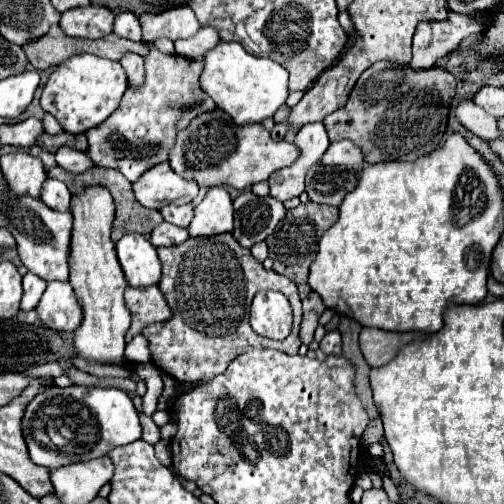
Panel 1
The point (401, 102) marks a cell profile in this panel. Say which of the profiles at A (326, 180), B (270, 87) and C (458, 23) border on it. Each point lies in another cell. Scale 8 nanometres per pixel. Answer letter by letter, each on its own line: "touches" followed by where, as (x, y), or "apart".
A: touches (355, 145)
B: apart
C: touches (418, 70)

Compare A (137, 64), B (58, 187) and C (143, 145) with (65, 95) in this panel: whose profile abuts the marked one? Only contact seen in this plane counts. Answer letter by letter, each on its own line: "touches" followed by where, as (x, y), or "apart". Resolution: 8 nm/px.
A: touches (125, 73)
B: apart
C: touches (110, 113)

